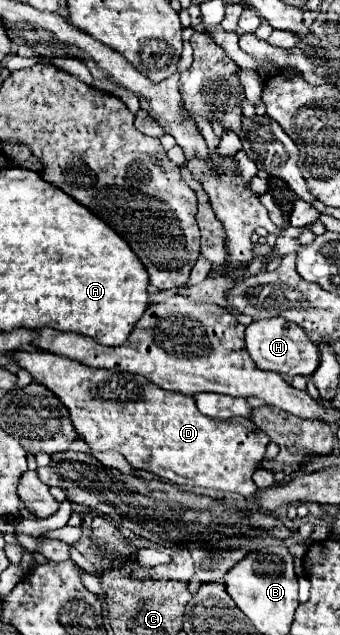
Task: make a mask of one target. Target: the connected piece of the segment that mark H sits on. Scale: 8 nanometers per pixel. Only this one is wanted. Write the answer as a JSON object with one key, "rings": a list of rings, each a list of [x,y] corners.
{"rings":[[[282,316],[252,322],[246,328],[246,350],[258,368],[272,370],[272,372],[286,374],[286,376],[296,376],[296,374],[310,376],[318,368],[318,362],[320,362],[318,348],[308,338],[308,334],[294,322],[284,320]]]}

